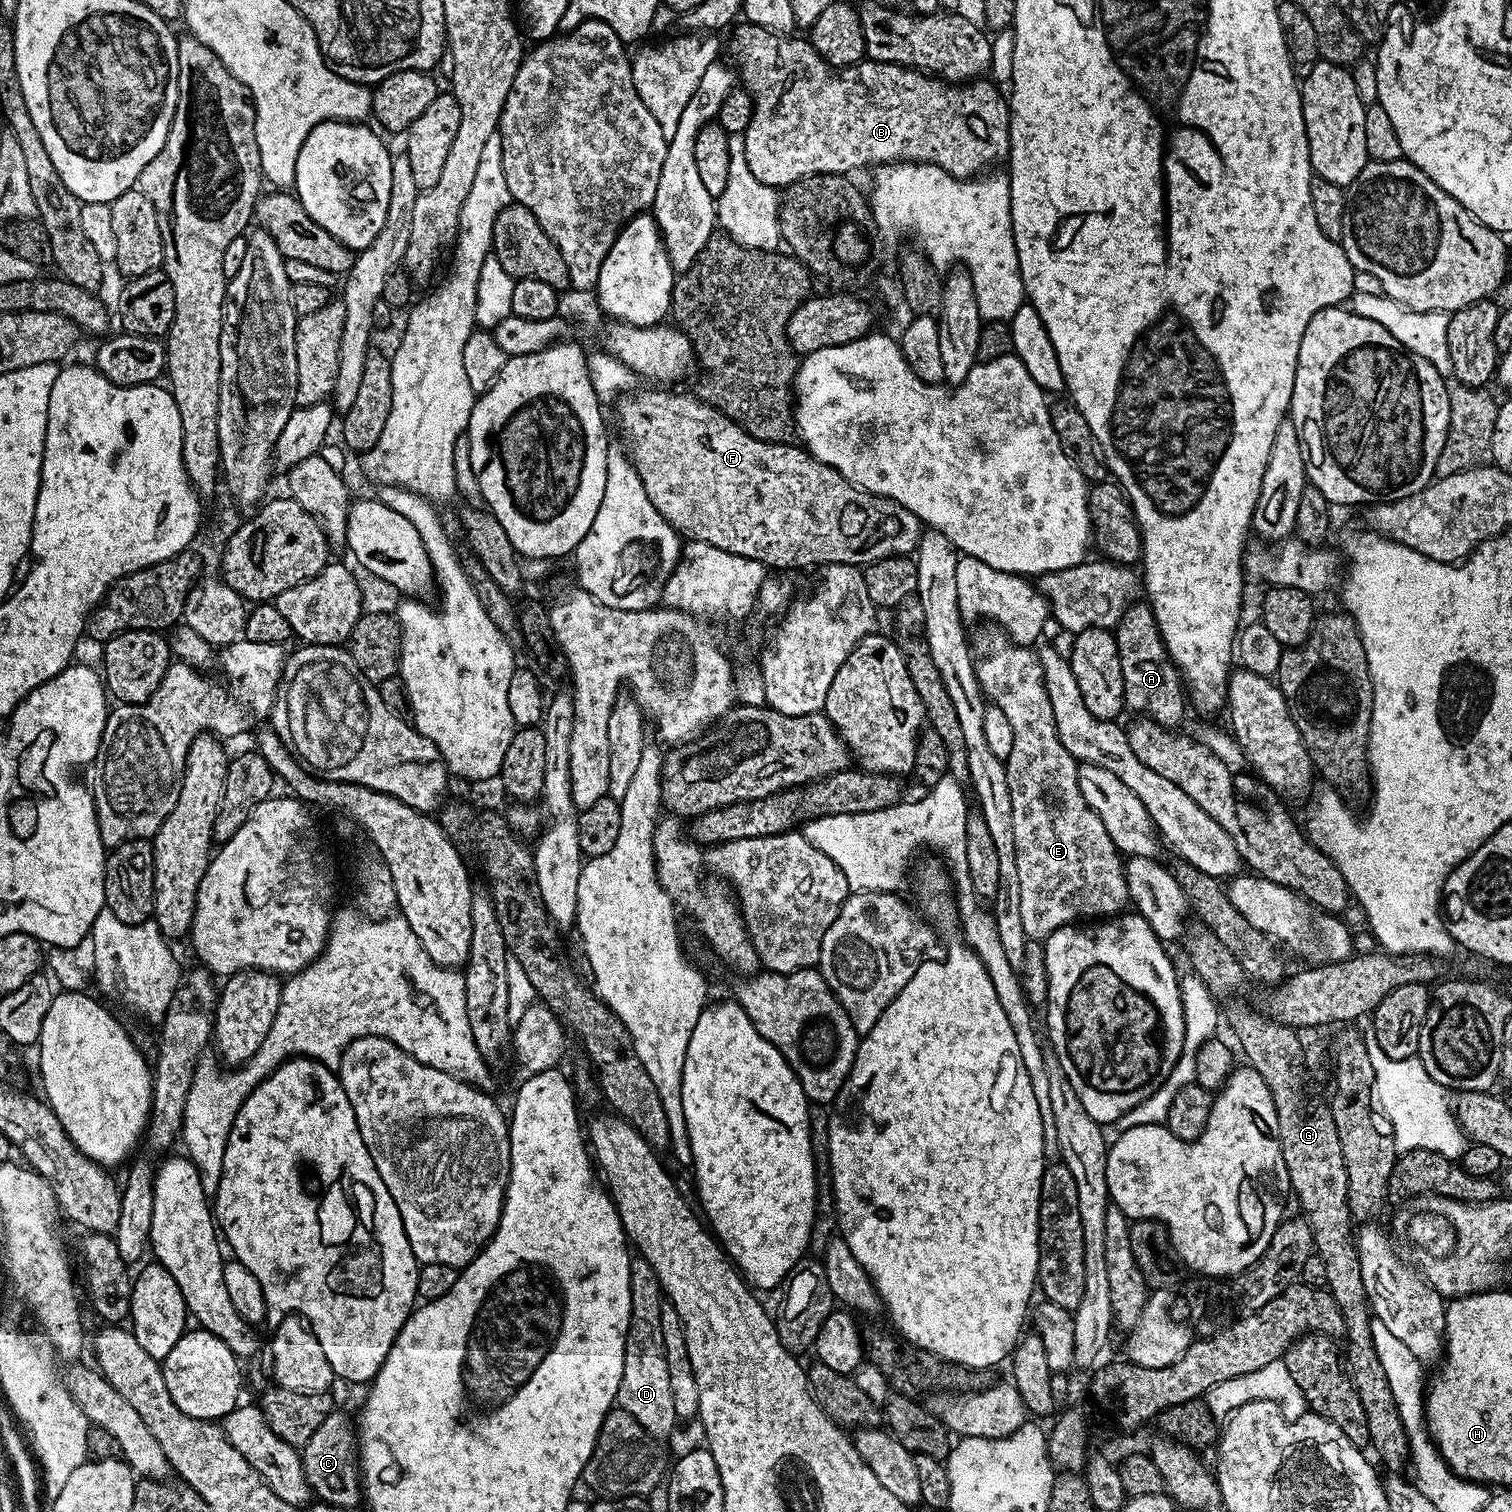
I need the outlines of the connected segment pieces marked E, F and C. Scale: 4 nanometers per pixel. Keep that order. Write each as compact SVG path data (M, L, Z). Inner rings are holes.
M1045 680L1036 684L1036 688L1024 688L1024 700L1020 700L1020 696L1004 696L1004 692L1000 692L1000 704L1004 704L1002 712L1015 732L1014 746L1004 761L1013 803L1018 886L1022 893L1022 930L1026 930L1030 940L1045 941L1050 934L1054 934L1054 930L1067 924L1084 922L1089 918L1112 918L1123 913L1129 903L1124 877L1125 861L1098 814L1086 806L1086 800L1082 797L1077 776L1080 764L1064 748L1057 734Z
M663 387L644 388L641 392L629 390L615 401L616 420L620 423L620 432L624 435L623 443L626 445L628 459L632 461L634 470L638 470L638 478L642 478L642 486L646 486L646 498L654 502L654 510L666 518L666 522L681 537L698 543L709 543L718 550L729 551L730 554L744 555L746 558L756 559L764 564L765 569L772 568L808 568L811 564L827 566L830 564L855 564L867 566L875 560L881 560L887 556L906 556L915 553L916 546L920 542L922 522L906 506L894 502L885 496L874 496L870 492L861 490L857 485L848 481L845 476L838 474L838 470L831 468L829 464L823 464L817 456L797 446L795 443L785 442L772 444L768 440L754 438L742 426L738 426L724 412L713 408L711 403L703 399L695 400L692 396L683 396L680 392L663 392Z
M340 1410L331 1412L326 1418L326 1422L322 1422L322 1426L318 1426L318 1430L314 1430L310 1442L303 1444L300 1461L302 1470L306 1474L306 1482L312 1487L312 1495L319 1503L330 1506L346 1506L349 1510L355 1509L356 1503L361 1503L362 1481L358 1471L358 1436L354 1431L353 1417L351 1420L346 1413L340 1412Z

